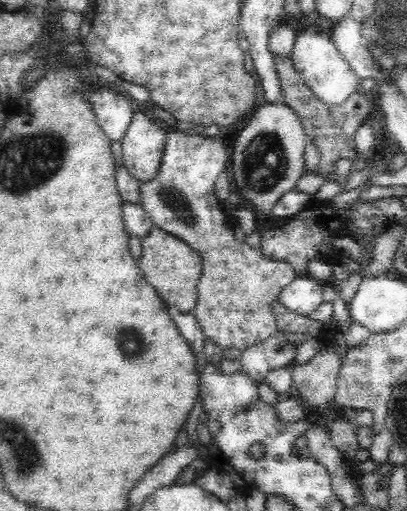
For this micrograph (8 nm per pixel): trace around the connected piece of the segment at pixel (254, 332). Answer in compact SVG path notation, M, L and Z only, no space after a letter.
M170 130L158 175L149 182L140 183L140 204L152 220L153 226L185 241L202 256L202 275L198 282L198 301L193 315L201 326L203 337L218 346L224 354L231 348L243 353L278 335L279 329L272 313L273 298L280 296L283 288L297 275L287 261L269 259L246 242L239 244L235 241L233 237L235 227L224 213L224 202L219 203L213 189L219 174L227 168L228 158L227 146L223 144L221 137Z

